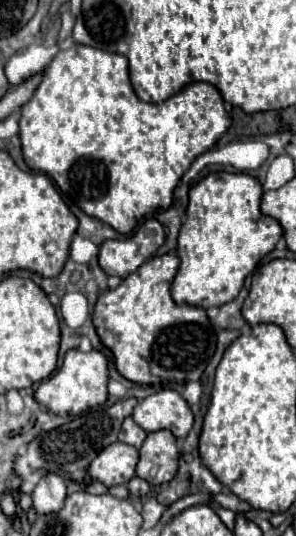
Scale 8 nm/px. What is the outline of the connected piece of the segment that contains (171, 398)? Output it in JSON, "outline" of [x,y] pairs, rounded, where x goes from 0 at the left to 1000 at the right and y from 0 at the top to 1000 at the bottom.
{"outline":[[[554,726],[493,741],[459,756],[446,778],[486,804],[568,800],[595,819],[622,819],[655,789],[635,752],[588,726]]]}

